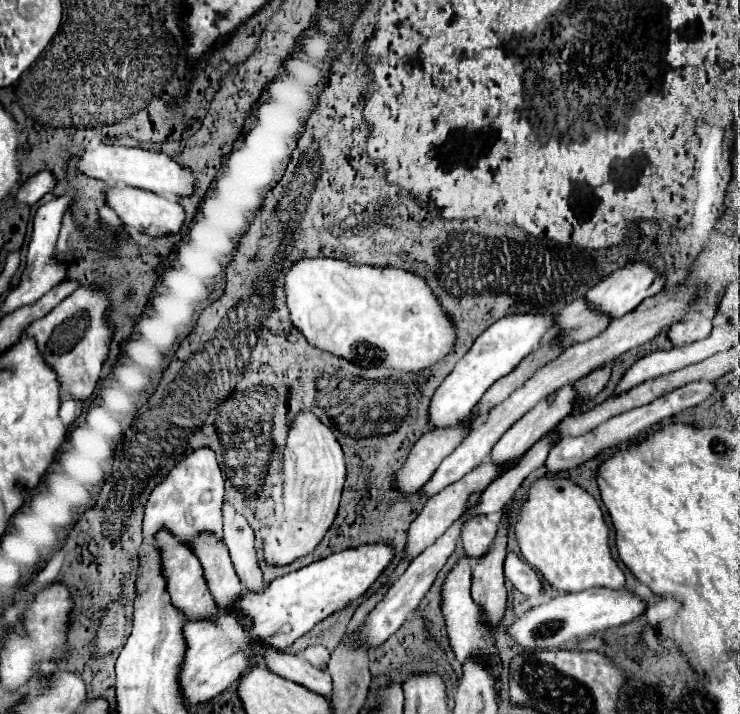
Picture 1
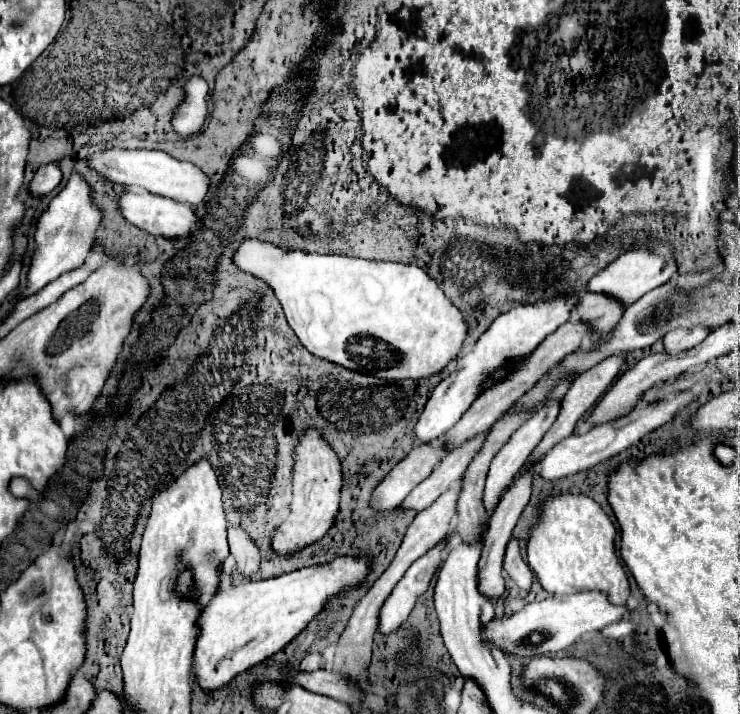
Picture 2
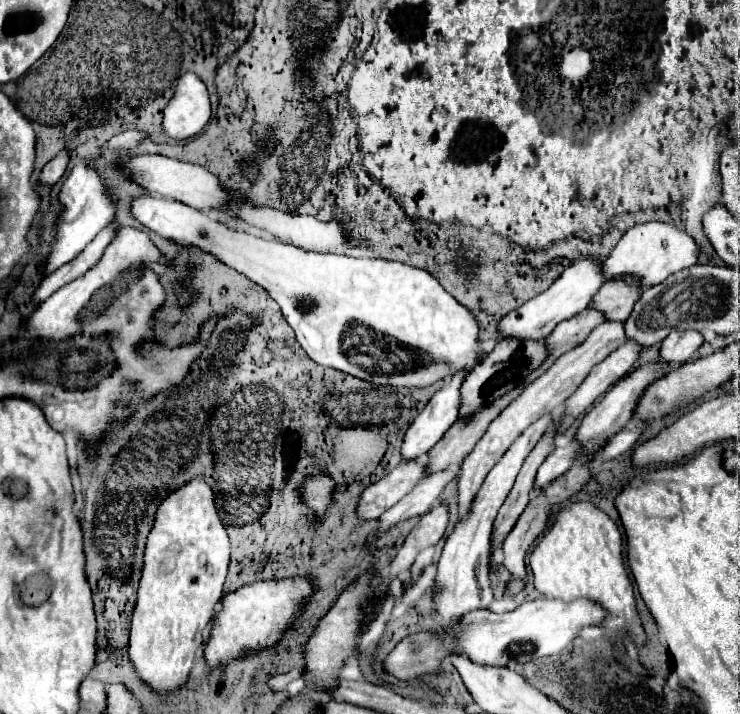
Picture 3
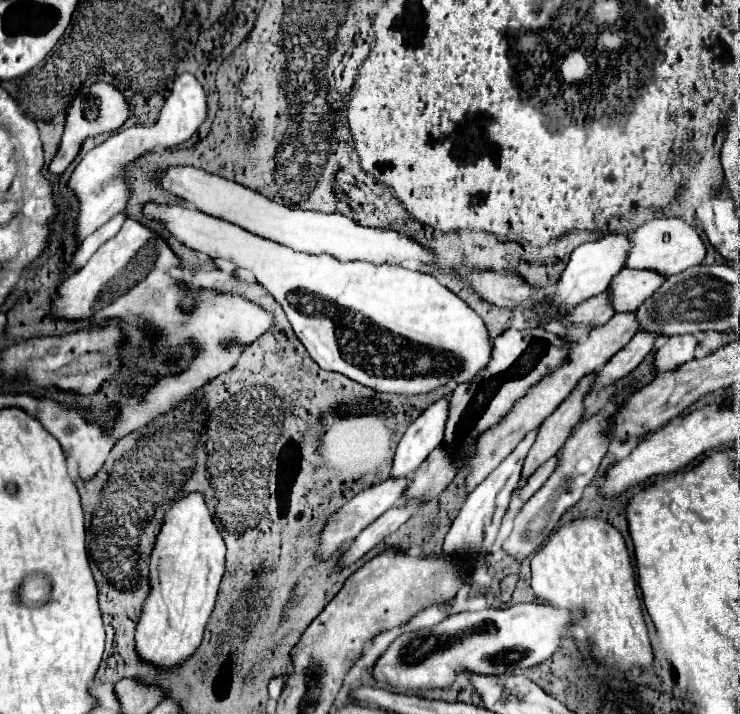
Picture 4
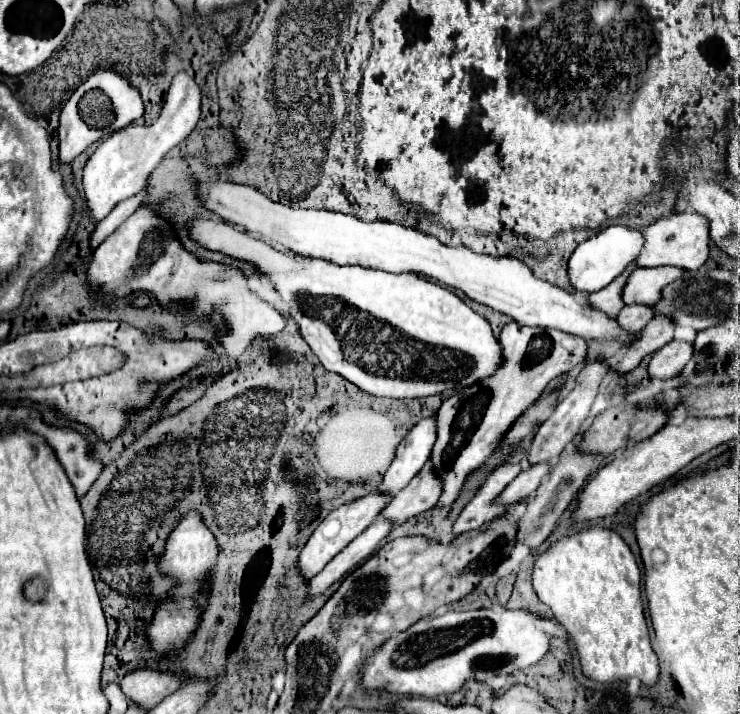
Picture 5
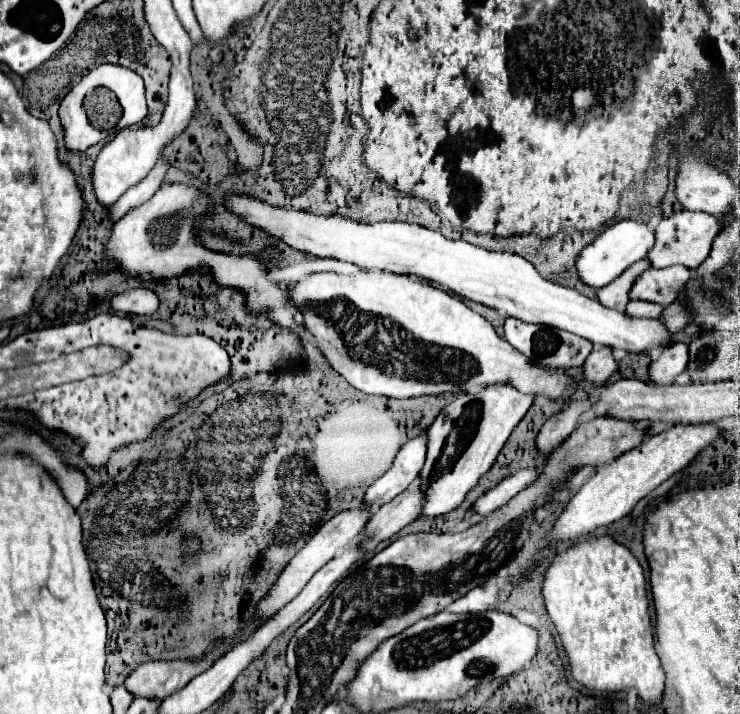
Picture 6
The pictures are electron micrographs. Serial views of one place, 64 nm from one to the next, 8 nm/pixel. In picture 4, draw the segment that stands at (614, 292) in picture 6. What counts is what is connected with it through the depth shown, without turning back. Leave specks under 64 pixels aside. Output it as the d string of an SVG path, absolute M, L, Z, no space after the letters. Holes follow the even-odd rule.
M602 292L600 296L592 296L588 300L584 300L582 304L578 304L570 316L570 326L566 332L566 340L578 342L580 338L584 338L590 328L606 324L612 316L616 314L616 310L612 308L612 298L610 292Z

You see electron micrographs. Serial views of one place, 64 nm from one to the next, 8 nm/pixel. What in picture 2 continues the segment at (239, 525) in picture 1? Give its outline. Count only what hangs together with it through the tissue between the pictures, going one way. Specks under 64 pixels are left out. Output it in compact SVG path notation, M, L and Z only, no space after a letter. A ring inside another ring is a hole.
M228 528L228 544L236 560L236 568L244 574L254 574L258 570L260 554L250 536L240 528Z

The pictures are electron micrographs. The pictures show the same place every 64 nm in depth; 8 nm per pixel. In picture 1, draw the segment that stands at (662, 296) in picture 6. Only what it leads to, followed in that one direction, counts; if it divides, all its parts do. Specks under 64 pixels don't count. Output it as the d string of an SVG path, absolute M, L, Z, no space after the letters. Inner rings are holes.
M580 296L558 314L556 330L562 334L562 344L572 346L602 334L610 322L610 316L600 312L594 304L588 304L586 296Z

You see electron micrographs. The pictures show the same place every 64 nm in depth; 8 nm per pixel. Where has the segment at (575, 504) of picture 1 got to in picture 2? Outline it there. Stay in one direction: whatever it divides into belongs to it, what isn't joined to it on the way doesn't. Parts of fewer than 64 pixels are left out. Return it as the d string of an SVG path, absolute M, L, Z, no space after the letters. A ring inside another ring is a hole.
M556 494L540 506L540 518L532 524L526 556L540 586L554 596L578 592L604 592L614 606L628 602L630 584L616 554L616 526L588 496Z

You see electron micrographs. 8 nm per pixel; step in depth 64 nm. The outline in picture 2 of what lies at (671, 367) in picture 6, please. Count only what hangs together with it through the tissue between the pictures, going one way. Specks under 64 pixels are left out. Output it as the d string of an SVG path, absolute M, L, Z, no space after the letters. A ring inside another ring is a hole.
M678 328L664 336L664 350L668 354L680 354L692 350L708 336L706 328Z

